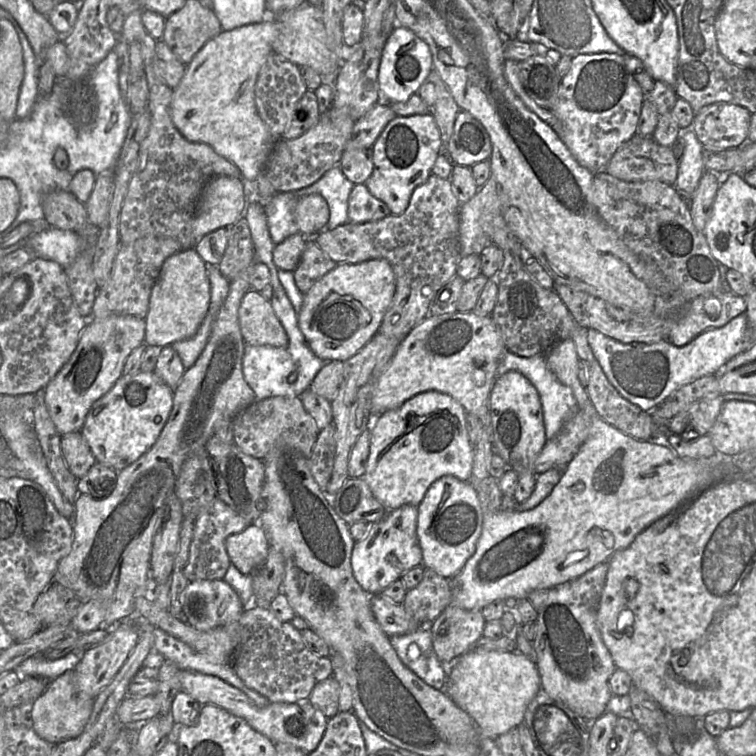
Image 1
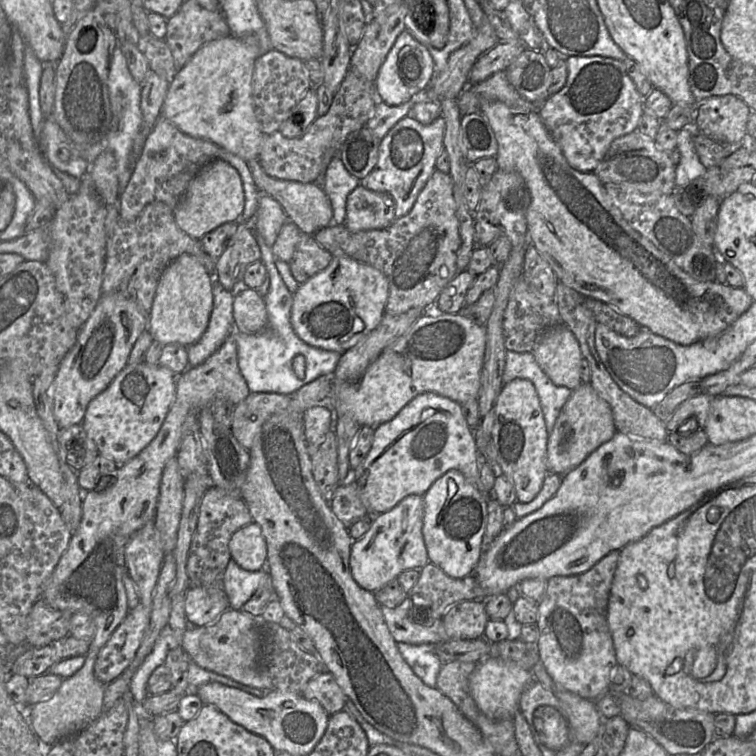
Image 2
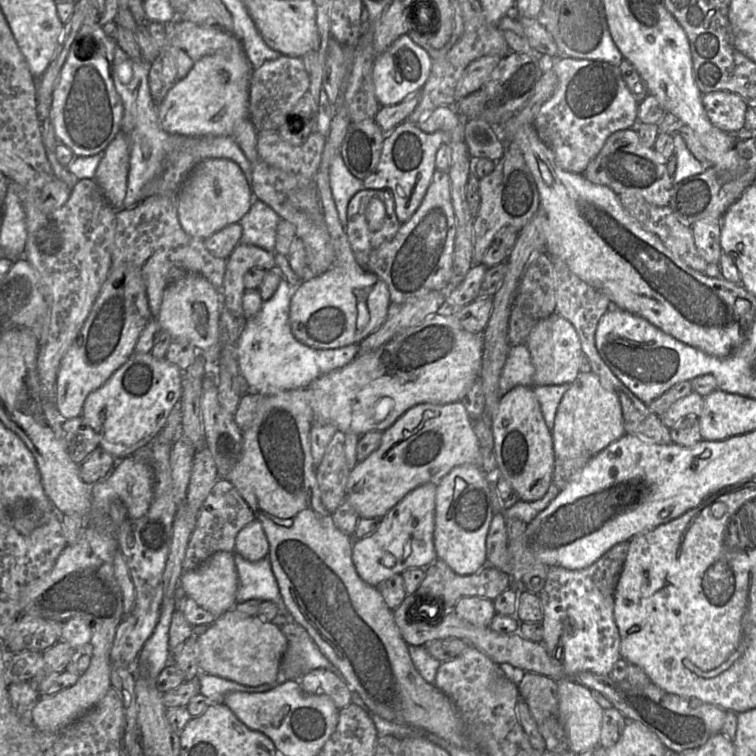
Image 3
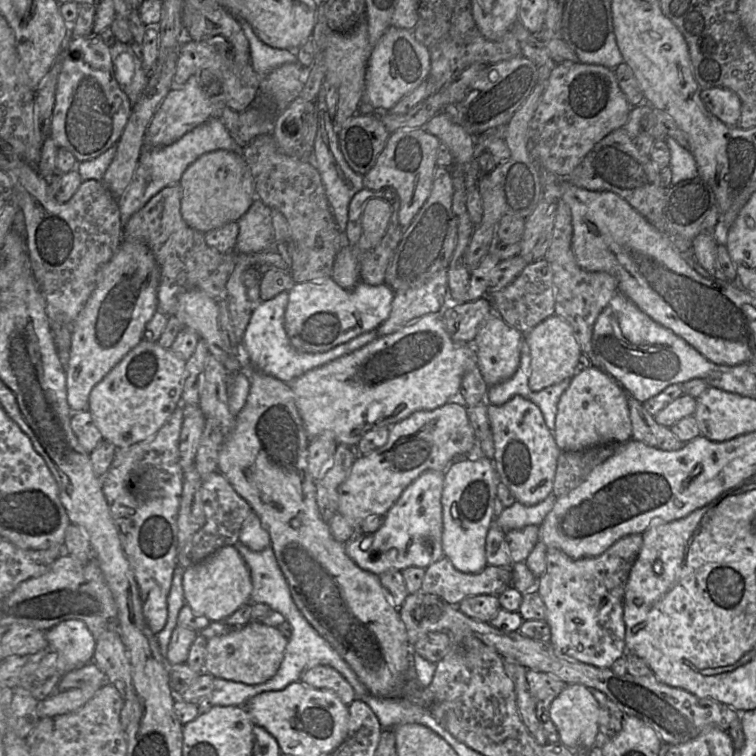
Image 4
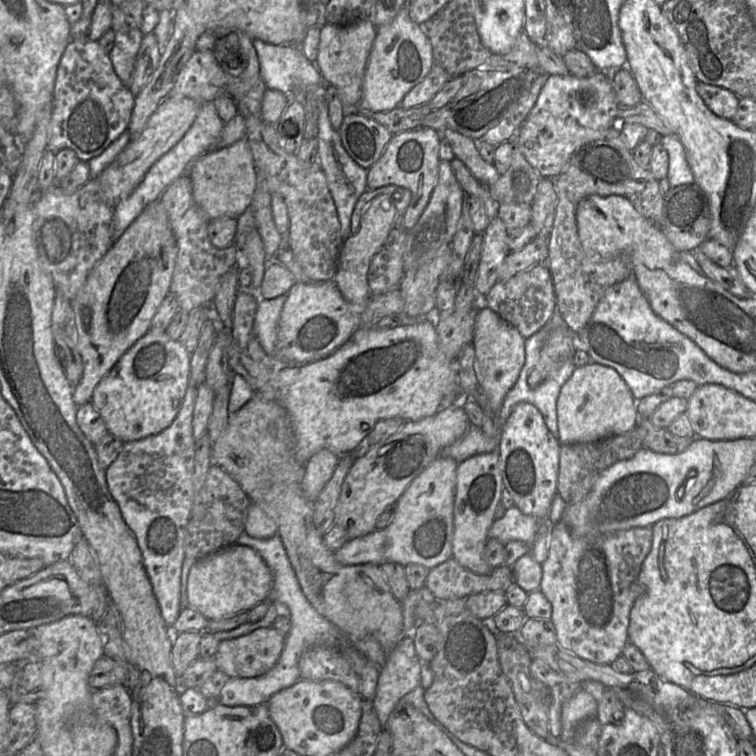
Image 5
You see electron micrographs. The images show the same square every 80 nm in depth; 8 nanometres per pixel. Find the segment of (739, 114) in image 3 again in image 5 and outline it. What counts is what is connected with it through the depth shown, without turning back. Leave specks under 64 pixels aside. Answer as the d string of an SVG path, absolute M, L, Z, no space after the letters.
M697 82L696 91L708 109L716 116L732 120L739 97L732 91L714 85Z

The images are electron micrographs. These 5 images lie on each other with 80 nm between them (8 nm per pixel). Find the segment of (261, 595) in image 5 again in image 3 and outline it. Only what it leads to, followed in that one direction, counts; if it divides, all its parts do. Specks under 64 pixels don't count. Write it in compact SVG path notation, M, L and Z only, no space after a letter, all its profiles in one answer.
M216 552L193 570L186 571L180 579L182 591L200 607L218 617L236 605L238 574L235 566L235 552Z

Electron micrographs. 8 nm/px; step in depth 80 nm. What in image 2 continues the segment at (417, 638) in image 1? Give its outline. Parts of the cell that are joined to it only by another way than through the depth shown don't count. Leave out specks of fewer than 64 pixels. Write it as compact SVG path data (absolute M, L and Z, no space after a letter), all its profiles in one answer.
M398 642L397 647L415 675L427 686L436 687L437 676L443 663L435 652L435 645Z

